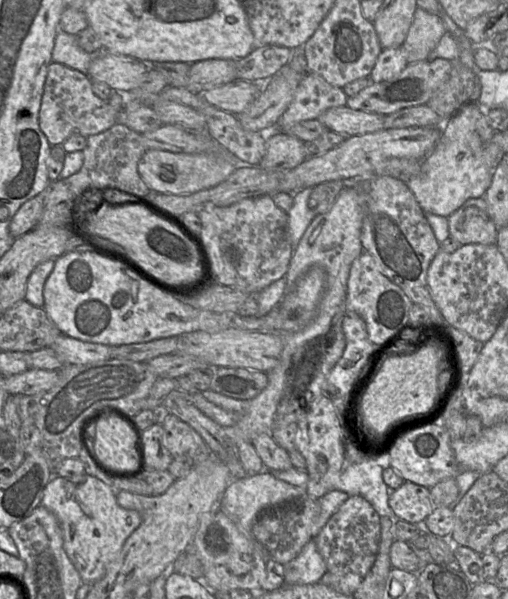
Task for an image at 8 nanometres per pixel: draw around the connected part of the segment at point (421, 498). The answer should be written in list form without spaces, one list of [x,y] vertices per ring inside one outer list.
[[[408,481],[391,490],[388,502],[398,520],[412,524],[423,524],[434,510],[430,488]]]

